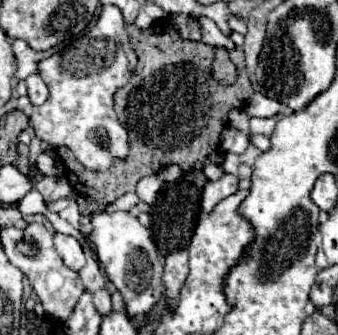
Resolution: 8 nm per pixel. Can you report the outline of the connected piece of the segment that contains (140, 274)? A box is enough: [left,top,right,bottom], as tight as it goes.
[92,211,162,317]

